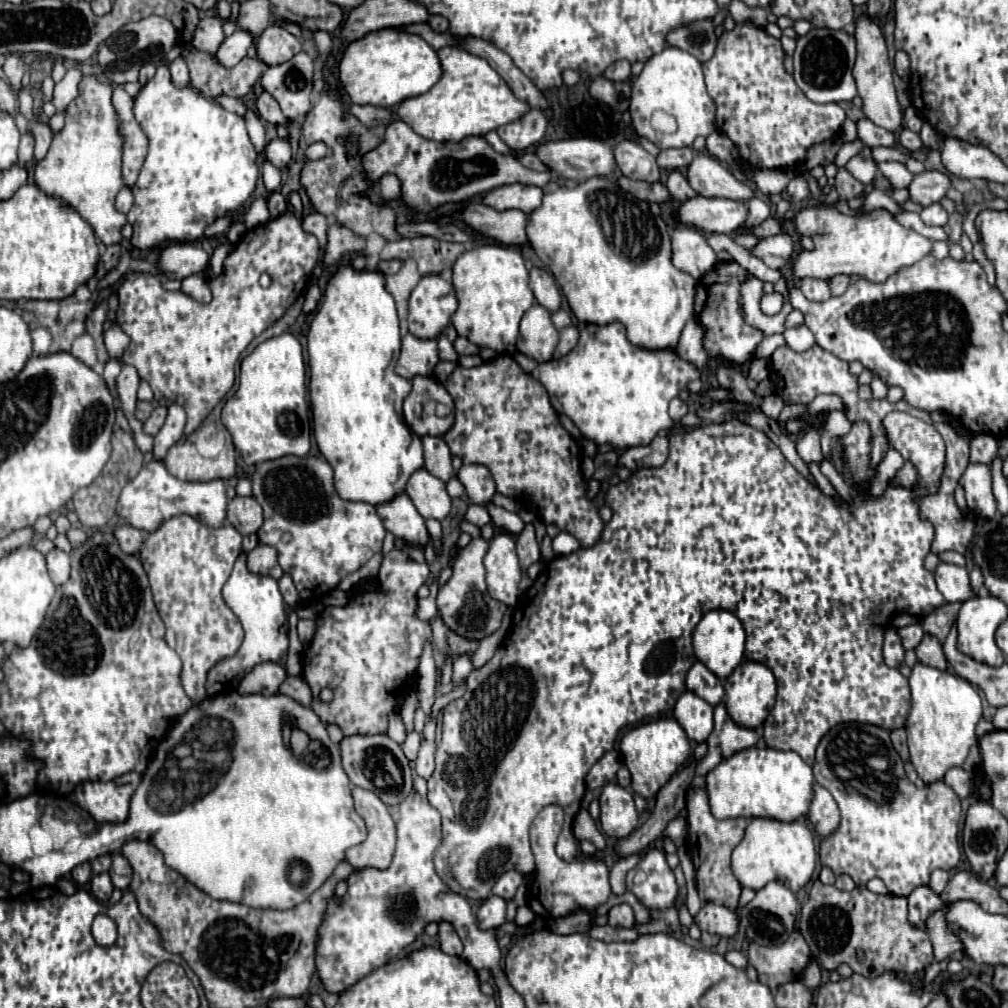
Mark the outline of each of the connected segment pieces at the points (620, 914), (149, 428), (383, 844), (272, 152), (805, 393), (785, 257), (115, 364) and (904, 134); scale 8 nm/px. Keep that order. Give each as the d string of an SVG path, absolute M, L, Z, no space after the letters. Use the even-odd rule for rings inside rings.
M620 903L620 905L614 905L608 913L608 923L612 927L634 927L636 919L634 919L634 911L630 905L626 903Z
M158 405L158 407L152 411L152 415L144 421L144 431L146 431L148 435L156 435L156 433L162 429L164 421L166 421L166 407L160 407L160 405Z
M354 787L352 789L356 813L366 821L368 837L358 847L352 847L346 851L346 861L354 869L388 869L390 861L394 857L394 821L388 813L388 807L380 801L378 795Z
M286 139L270 141L270 145L266 147L266 159L278 169L286 167L290 161L290 143Z
M818 345L810 347L808 351L802 351L802 353L796 353L788 347L778 347L774 353L772 353L772 361L770 361L770 381L774 383L776 387L776 395L782 397L784 405L810 405L818 395L838 395L842 399L842 405L844 405L844 413L848 417L850 423L854 421L866 421L870 425L870 433L874 433L874 441L872 441L872 451L870 451L870 465L878 467L878 463L882 461L884 453L890 449L888 447L888 441L882 433L882 419L886 413L894 411L894 409L902 409L902 411L908 411L912 413L914 417L920 417L922 421L926 423L932 423L930 415L920 411L920 409L914 409L910 407L906 401L898 401L898 403L888 403L886 399L882 401L862 401L856 391L858 391L858 381L854 375L850 375L848 371L848 363L834 357L832 353L820 349Z
M786 233L766 237L766 239L760 239L758 245L750 249L750 253L754 257L762 259L768 267L780 269L784 263L790 261L790 257L794 253L794 239L790 235L786 235Z
M108 359L108 363L106 363L104 369L102 369L102 377L106 379L106 383L108 383L108 387L110 387L110 391L112 391L114 397L116 397L114 381L116 381L118 373L120 373L120 361L118 361L118 359Z
M906 127L900 129L900 133L898 133L898 143L900 143L904 149L908 149L908 151L920 151L920 149L924 147L920 135L914 133L914 131L910 131L910 129L906 129Z

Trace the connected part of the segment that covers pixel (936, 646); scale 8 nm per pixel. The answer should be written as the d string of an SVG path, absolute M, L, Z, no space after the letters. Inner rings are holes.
M926 633L914 651L916 651L916 657L920 663L936 667L936 669L946 669L946 657L942 653L942 645L938 643L938 639L934 635Z

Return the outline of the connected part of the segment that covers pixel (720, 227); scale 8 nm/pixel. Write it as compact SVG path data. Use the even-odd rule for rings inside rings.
M694 197L680 205L678 221L684 225L696 225L702 231L724 233L744 227L748 219L748 203L732 201L732 199L710 199L710 197Z

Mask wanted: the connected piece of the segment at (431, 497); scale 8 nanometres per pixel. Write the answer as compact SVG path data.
M418 469L410 475L404 493L424 519L434 517L442 521L450 513L450 497L444 481L430 475L426 469Z

